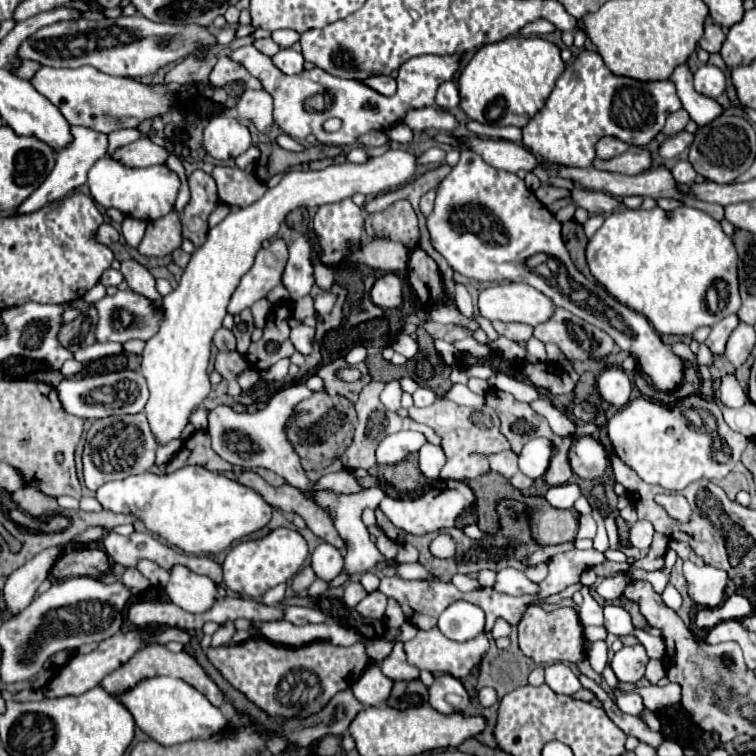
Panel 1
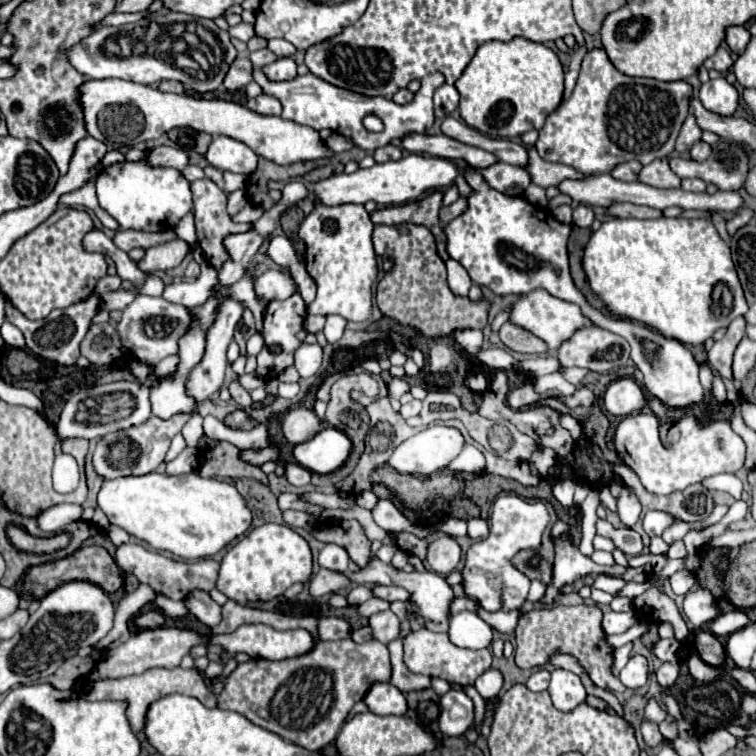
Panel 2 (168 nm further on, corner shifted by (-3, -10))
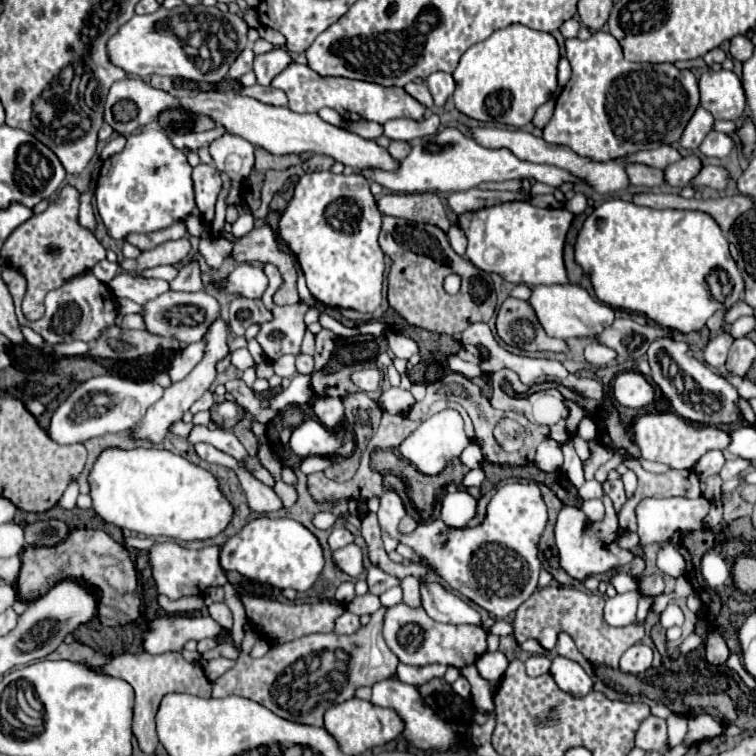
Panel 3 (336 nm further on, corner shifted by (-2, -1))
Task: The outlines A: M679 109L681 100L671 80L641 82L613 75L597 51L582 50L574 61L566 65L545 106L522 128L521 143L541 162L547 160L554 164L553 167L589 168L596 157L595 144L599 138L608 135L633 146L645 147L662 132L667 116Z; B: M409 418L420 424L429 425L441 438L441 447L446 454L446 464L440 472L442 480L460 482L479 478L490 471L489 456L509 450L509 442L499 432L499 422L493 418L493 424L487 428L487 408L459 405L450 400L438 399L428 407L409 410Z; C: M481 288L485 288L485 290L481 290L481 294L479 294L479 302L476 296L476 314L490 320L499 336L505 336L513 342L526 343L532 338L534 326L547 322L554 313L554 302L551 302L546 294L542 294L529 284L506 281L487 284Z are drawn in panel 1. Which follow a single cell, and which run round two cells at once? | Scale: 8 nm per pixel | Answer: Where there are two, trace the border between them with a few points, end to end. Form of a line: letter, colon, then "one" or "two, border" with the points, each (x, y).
A: one
B: one
C: two, border (491, 322), (494, 320), (521, 322), (533, 326)

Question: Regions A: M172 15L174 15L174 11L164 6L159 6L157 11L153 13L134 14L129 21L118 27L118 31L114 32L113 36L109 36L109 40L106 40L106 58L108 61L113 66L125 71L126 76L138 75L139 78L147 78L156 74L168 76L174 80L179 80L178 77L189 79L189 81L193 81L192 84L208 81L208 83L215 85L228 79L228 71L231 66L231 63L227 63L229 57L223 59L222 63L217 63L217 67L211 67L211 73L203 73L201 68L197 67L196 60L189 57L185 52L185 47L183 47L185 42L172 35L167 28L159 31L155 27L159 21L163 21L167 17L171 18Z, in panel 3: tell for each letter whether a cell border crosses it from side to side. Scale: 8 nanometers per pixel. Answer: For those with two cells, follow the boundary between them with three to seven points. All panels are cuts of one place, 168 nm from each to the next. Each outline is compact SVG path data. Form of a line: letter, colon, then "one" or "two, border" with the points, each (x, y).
A: one

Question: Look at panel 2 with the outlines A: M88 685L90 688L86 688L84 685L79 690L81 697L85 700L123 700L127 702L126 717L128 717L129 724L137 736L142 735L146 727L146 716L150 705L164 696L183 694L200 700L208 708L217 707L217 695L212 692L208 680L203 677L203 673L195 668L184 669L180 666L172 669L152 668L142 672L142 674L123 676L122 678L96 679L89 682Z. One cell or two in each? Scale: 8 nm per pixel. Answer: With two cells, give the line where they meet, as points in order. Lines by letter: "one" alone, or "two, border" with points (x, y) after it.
A: one

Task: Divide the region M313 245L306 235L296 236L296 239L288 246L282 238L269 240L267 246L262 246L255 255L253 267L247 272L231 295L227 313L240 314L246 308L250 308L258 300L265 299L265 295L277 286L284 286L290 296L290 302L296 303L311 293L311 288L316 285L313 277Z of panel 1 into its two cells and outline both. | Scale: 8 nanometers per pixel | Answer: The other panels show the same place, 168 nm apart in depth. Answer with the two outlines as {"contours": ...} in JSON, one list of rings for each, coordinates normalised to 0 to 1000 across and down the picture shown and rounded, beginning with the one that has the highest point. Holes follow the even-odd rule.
{"contours":[[[[405,311],[392,312],[381,325],[381,345],[374,360],[374,378],[380,382],[384,399],[392,401],[411,388],[418,377],[414,366],[414,324]]],[[[373,315],[356,317],[353,325],[347,325],[337,337],[335,353],[327,360],[313,378],[313,382],[306,390],[302,402],[300,414],[306,417],[317,415],[325,407],[331,407],[341,397],[351,396],[351,390],[366,378],[374,376],[376,353],[381,345],[381,323]]]]}

